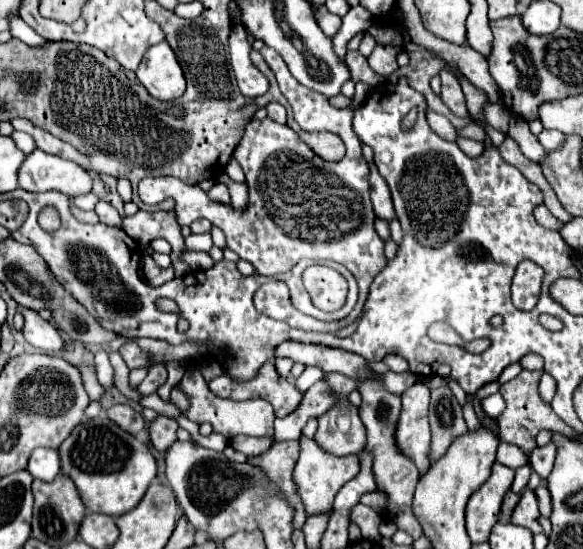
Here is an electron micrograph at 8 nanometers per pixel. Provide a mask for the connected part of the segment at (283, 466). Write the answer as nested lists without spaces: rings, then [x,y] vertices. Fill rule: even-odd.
[[[284,441],[284,443],[274,443],[262,455],[248,457],[252,465],[260,465],[264,471],[268,471],[268,477],[276,477],[276,481],[280,481],[280,487],[284,489],[284,493],[288,493],[288,501],[292,501],[292,507],[296,509],[296,517],[294,517],[296,529],[300,529],[308,517],[292,477],[298,461],[298,453],[300,453],[298,441]]]

